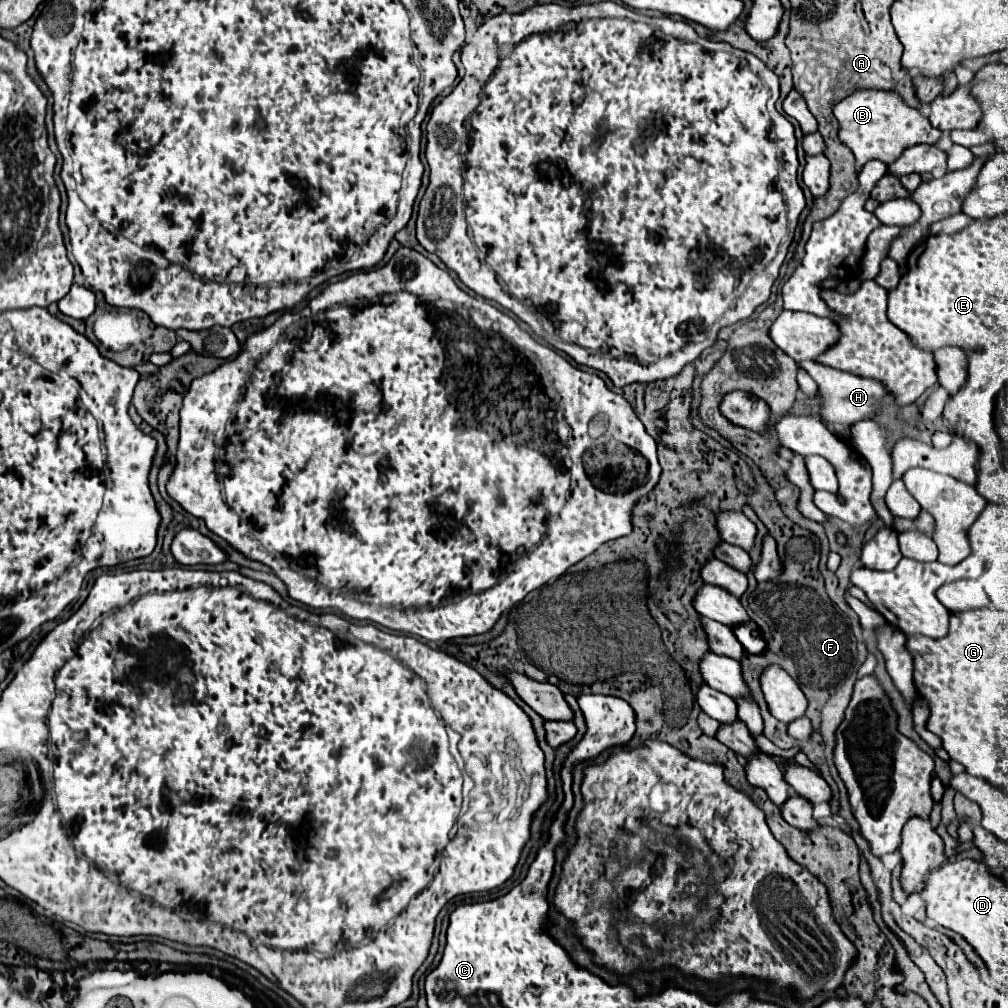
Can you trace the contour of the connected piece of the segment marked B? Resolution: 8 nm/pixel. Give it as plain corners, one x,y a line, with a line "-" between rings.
858,91
834,107
834,117
840,123
840,141
852,149
858,171
868,159
882,159
890,165
908,147
918,143
938,143
942,137
942,131
932,127
928,117
918,109
904,105
900,95
892,91

